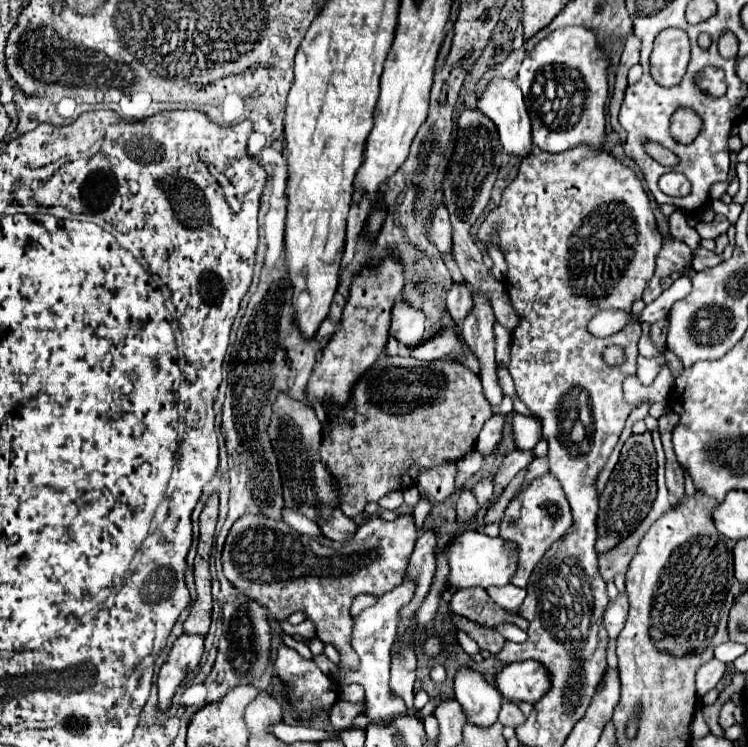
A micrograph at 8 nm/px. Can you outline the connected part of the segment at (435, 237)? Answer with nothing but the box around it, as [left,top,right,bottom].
[430,205,452,255]

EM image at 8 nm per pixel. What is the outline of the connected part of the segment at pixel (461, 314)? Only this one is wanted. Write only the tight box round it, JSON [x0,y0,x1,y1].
[446,285,472,325]

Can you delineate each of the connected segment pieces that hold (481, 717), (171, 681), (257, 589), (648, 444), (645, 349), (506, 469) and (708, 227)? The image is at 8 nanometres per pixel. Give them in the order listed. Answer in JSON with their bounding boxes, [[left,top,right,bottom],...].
[[454,665,504,727],[158,635,204,715],[222,513,417,671],[596,433,656,553],[638,325,662,357],[498,449,536,489],[695,214,730,239]]

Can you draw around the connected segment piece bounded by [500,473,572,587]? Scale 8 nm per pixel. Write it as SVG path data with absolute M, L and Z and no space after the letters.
M550 473L544 477L534 479L516 499L512 499L504 511L502 523L500 523L500 537L512 539L518 543L518 571L512 577L512 583L518 587L526 587L528 577L532 575L532 569L542 559L542 555L556 543L572 525L572 513L570 505L566 501L564 491L560 489L560 483Z

